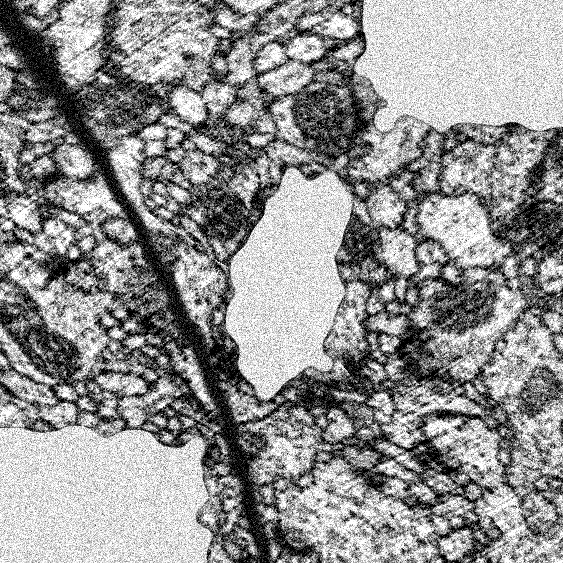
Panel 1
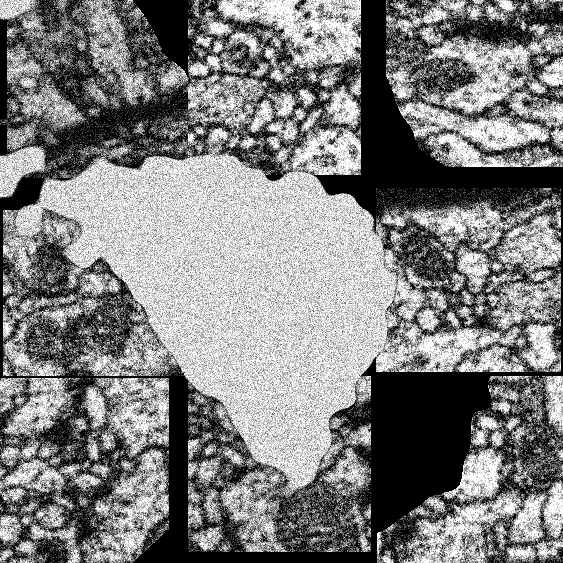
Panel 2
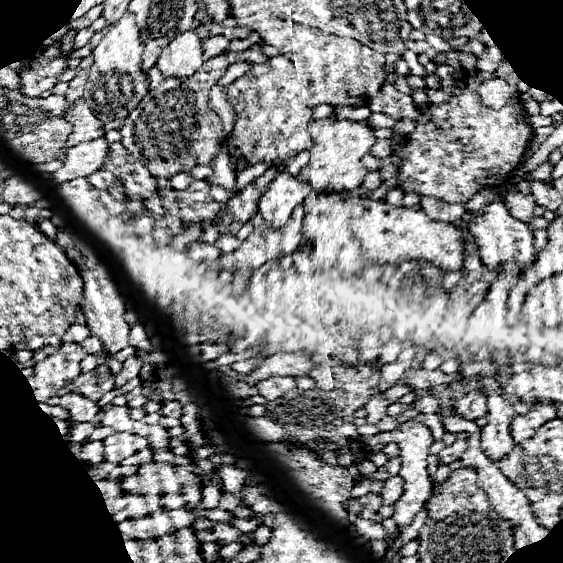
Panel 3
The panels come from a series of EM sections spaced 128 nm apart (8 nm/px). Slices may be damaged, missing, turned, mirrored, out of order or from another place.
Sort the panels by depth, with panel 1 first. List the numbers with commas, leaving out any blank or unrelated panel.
1, 2, 3

